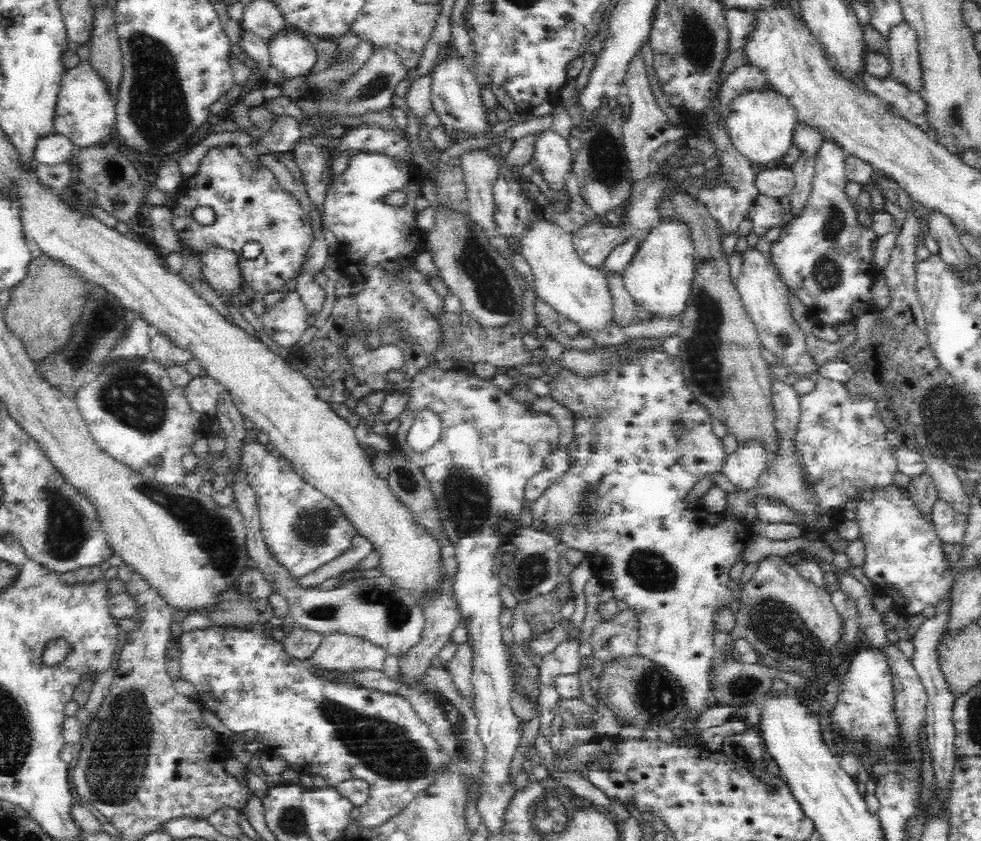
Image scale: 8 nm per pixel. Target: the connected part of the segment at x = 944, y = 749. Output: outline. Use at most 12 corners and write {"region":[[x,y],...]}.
{"region":[[949,596],[912,638],[912,662],[927,692],[925,729],[938,797],[956,756],[955,696],[937,655]]}

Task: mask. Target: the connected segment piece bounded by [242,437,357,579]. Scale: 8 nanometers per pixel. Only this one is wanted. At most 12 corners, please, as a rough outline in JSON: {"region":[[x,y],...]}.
{"region":[[244,438],[262,535],[296,579],[356,527],[284,457]]}

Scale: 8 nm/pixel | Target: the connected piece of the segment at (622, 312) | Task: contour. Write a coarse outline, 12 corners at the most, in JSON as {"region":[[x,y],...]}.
{"region":[[604,274],[612,298],[614,321],[637,320],[636,304],[623,284],[623,274]]}

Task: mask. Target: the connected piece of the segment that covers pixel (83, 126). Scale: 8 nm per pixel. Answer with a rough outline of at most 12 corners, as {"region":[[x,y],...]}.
{"region":[[84,60],[65,70],[52,133],[101,145],[115,105]]}

